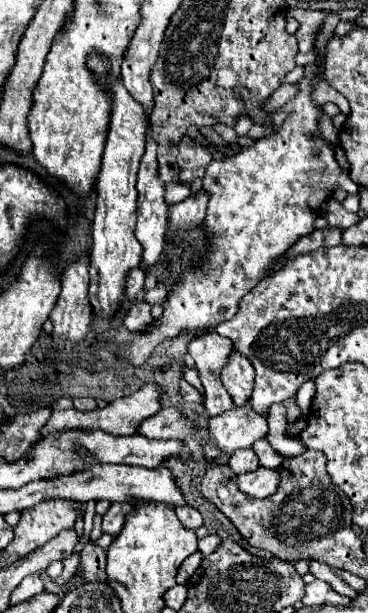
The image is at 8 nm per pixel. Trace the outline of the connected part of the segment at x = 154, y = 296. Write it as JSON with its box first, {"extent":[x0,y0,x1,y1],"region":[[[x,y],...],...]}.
{"extent":[144,285,168,305],"region":[[[156,285],[156,287],[144,291],[144,301],[146,301],[148,305],[164,305],[166,295],[168,295],[168,293],[166,293],[164,285]]]}

